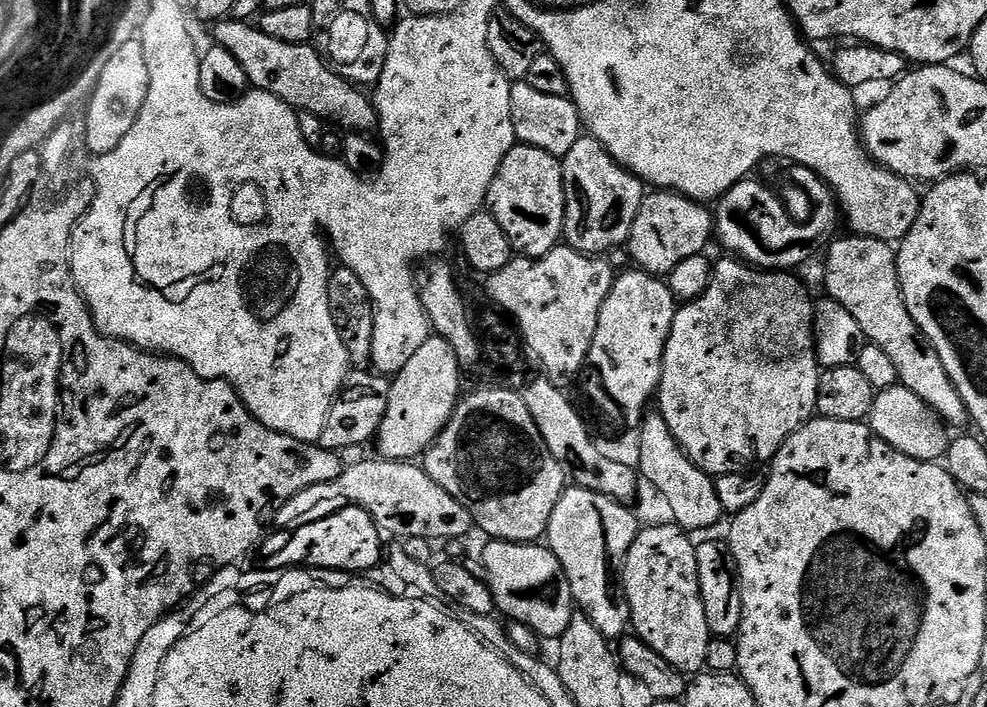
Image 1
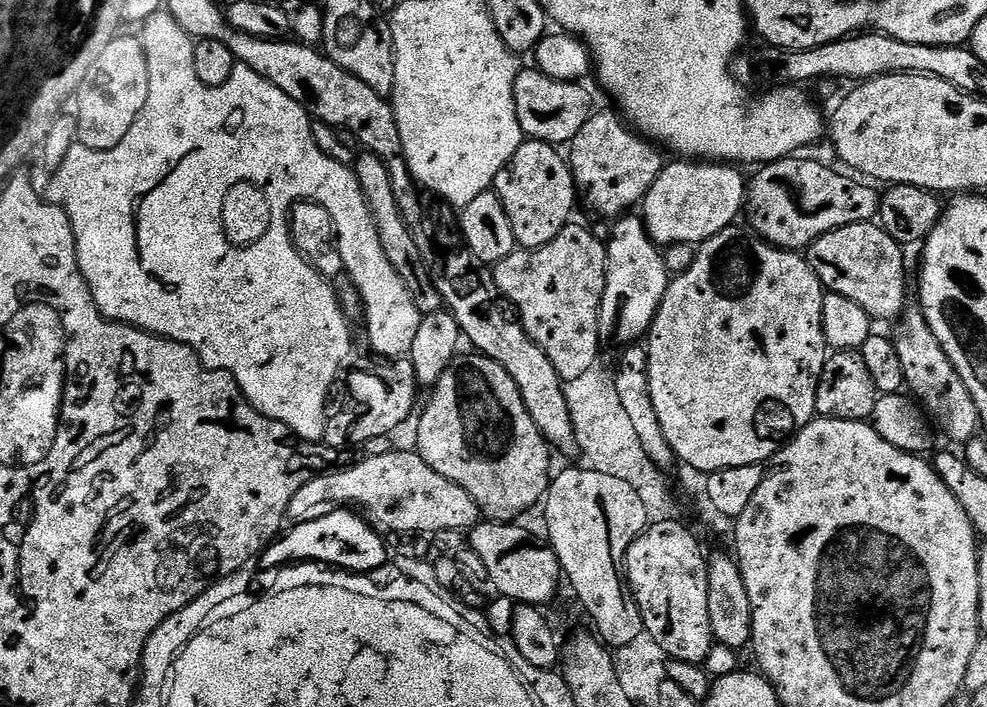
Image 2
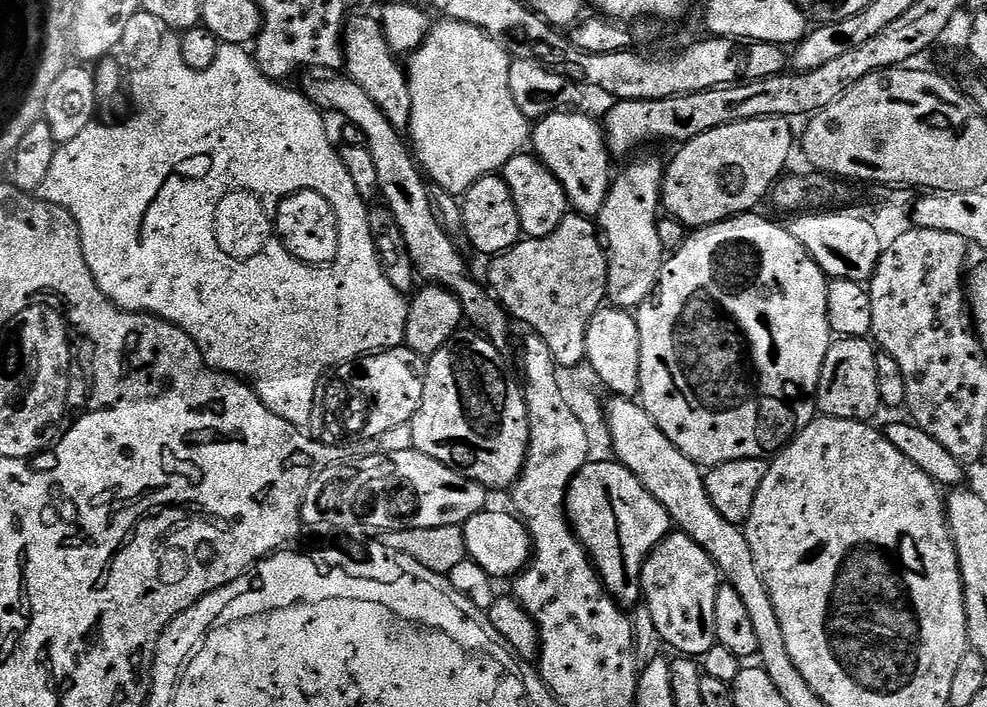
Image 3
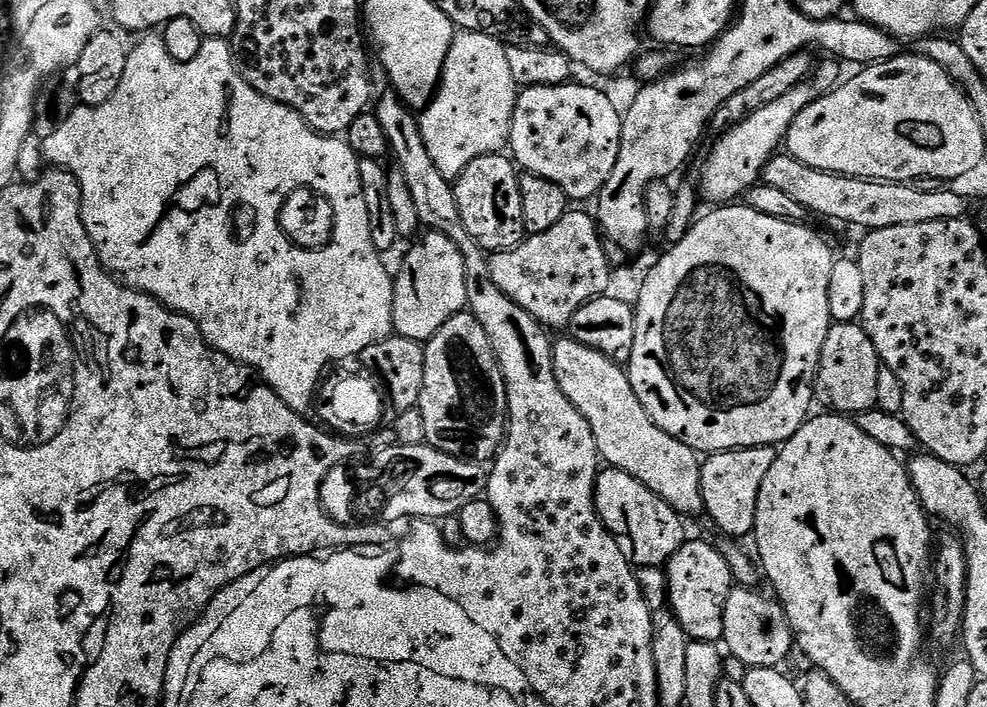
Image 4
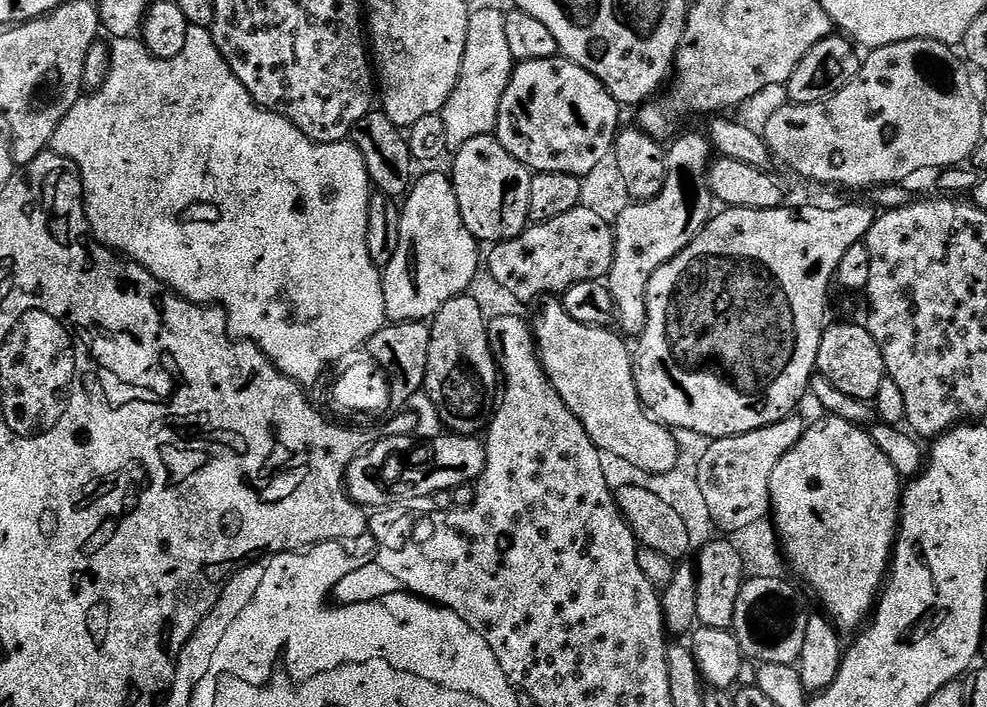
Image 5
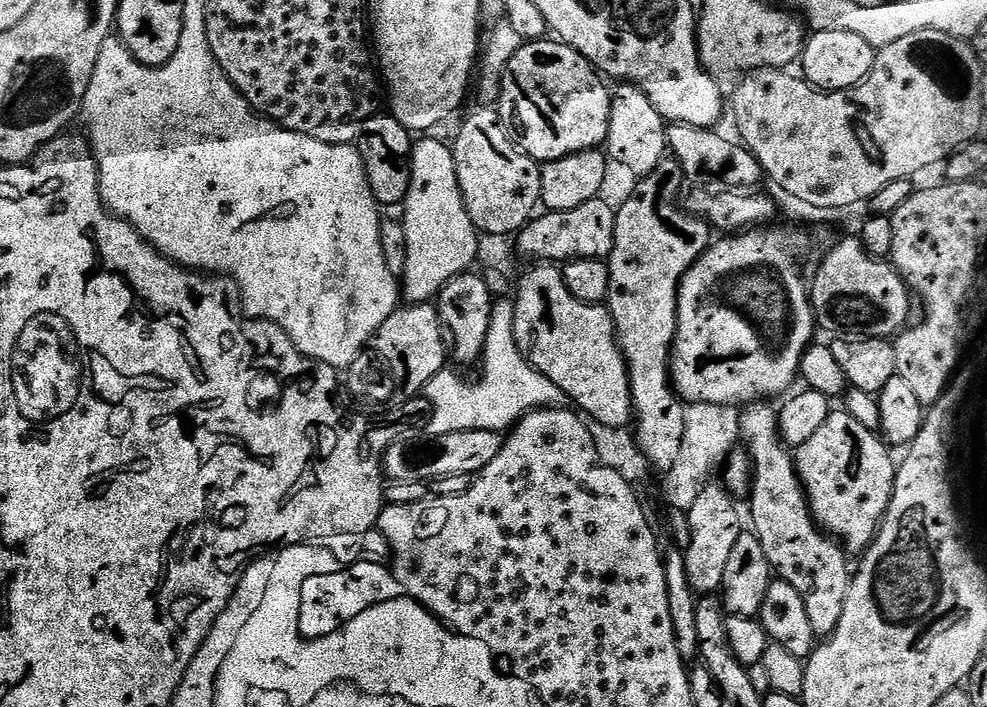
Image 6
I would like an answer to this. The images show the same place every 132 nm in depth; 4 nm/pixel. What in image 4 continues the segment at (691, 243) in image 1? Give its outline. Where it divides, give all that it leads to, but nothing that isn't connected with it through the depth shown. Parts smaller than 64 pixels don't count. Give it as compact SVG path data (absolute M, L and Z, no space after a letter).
M824 58L821 64L819 61L813 67L811 75L807 79L798 82L792 90L782 94L782 98L778 98L778 102L770 102L770 106L762 106L762 110L754 110L745 120L738 122L733 128L723 129L719 133L720 140L713 142L712 149L705 154L704 161L700 164L699 195L703 199L705 196L710 202L709 205L727 206L739 201L749 189L761 183L764 167L768 165L768 160L771 156L775 156L781 151L782 145L788 139L788 131L794 122L794 118L798 118L798 114L802 114L802 110L806 110L806 106L810 106L818 98L822 98L828 92L836 89L837 84L841 83L842 80L840 68L842 68L841 61L835 58Z

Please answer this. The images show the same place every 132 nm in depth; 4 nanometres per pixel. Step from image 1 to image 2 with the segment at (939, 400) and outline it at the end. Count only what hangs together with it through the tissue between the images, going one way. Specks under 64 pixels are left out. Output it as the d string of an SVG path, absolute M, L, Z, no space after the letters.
M869 222L842 226L830 234L822 234L822 238L806 249L806 259L828 292L858 302L873 321L896 322L906 308L904 252L905 249L879 223Z

